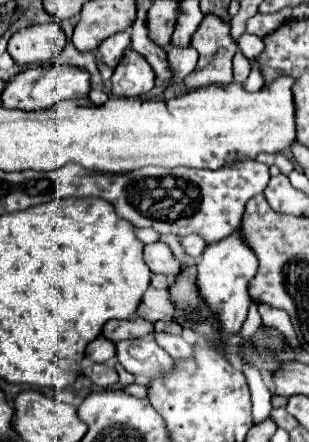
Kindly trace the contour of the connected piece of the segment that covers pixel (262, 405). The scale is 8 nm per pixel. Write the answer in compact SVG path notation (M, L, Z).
M244 363L242 365L242 373L246 375L248 385L250 385L250 391L252 391L252 417L254 417L252 421L256 425L256 423L264 421L270 415L270 411L272 411L272 403L270 403L272 393L264 385L264 381L260 377L260 371L256 367Z

